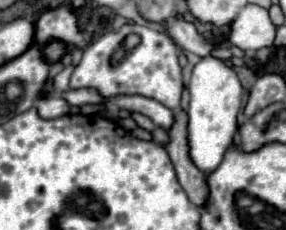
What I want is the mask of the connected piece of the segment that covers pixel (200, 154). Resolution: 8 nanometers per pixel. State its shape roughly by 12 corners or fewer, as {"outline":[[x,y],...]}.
{"outline":[[220,58],[188,82],[190,158],[212,172],[238,130],[242,84]]}

